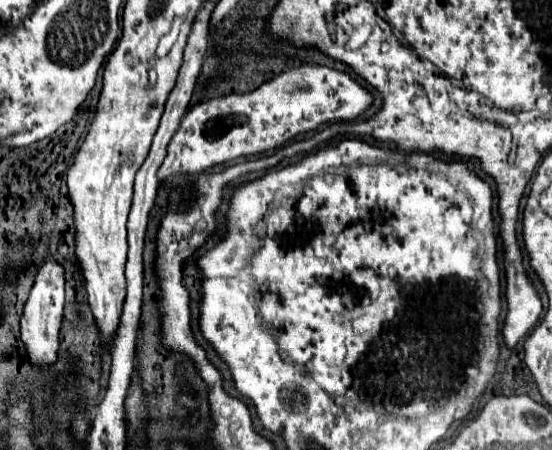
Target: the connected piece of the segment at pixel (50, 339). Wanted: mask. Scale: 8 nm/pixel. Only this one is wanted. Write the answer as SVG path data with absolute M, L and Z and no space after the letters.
M47 253L43 265L39 267L39 271L35 275L35 283L33 283L31 295L25 303L23 317L21 317L21 339L27 347L31 363L35 363L35 365L49 365L57 359L59 327L61 327L61 317L63 317L63 297L65 297L63 267L53 259L51 253Z

